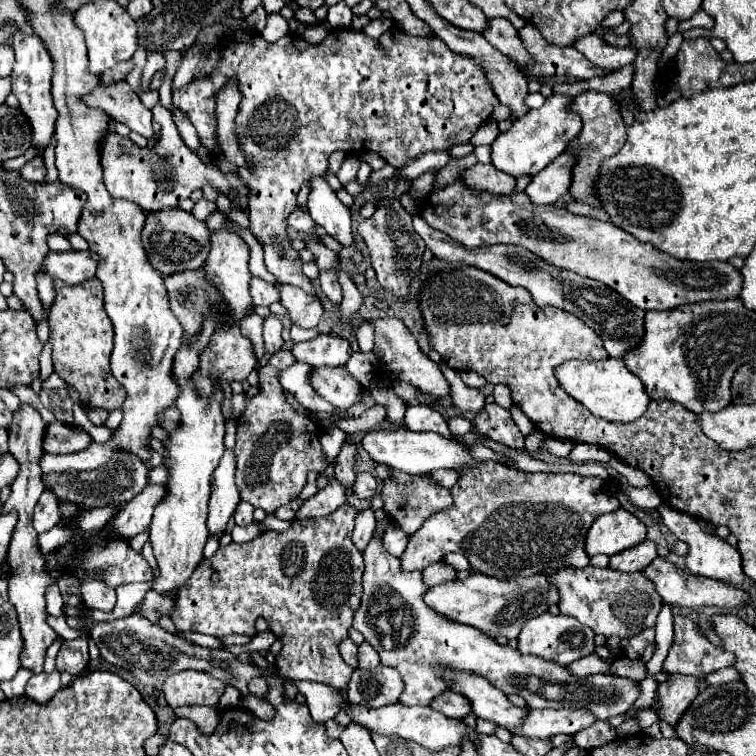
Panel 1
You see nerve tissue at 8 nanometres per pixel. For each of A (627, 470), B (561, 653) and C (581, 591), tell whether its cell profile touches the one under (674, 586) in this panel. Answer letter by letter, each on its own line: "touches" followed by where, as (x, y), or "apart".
A: apart
B: apart
C: touches (652, 586)

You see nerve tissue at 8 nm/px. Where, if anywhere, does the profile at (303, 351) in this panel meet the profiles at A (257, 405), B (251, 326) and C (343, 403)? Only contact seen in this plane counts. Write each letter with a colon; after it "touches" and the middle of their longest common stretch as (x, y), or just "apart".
A: touches (293, 354)
B: apart
C: touches (329, 366)

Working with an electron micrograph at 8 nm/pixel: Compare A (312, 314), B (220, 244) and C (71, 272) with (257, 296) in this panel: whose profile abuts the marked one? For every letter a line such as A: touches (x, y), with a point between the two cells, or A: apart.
A: touches (278, 292)
B: touches (249, 290)
C: apart

